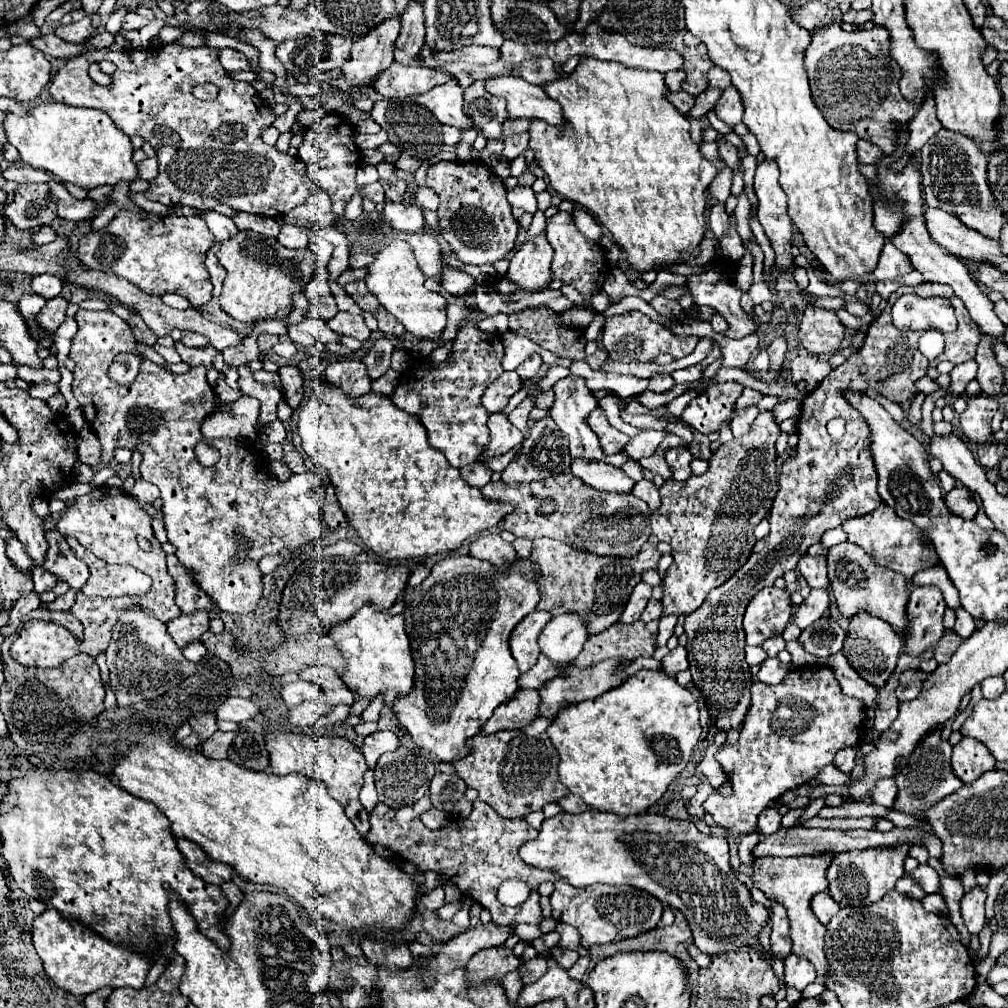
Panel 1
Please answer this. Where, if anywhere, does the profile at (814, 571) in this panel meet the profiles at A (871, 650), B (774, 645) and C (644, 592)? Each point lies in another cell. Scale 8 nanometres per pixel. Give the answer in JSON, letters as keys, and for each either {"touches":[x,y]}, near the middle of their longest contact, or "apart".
{"A":"apart","B":"apart","C":"apart"}

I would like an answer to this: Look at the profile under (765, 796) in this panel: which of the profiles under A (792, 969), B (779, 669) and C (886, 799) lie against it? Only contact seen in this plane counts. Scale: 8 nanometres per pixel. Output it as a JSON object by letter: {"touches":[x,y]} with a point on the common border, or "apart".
{"A":"apart","B":{"touches":[773,684]},"C":"apart"}

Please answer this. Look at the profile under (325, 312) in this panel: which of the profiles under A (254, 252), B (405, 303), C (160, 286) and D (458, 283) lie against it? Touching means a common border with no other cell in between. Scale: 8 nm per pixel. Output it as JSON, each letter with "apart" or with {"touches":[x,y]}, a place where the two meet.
{"A":{"touches":[308,282]},"B":"apart","C":"apart","D":"apart"}

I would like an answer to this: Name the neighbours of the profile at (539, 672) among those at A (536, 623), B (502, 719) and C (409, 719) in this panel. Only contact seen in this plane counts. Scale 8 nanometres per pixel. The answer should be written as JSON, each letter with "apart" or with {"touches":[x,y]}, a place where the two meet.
{"A":{"touches":[532,666]},"B":{"touches":[528,689]},"C":{"touches":[516,681]}}

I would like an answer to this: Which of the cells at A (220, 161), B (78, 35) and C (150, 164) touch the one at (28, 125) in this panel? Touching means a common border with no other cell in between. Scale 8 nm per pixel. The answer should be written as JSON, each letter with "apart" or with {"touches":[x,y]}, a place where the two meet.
{"A":{"touches":[98,109]},"B":"apart","C":{"touches":[137,170]}}

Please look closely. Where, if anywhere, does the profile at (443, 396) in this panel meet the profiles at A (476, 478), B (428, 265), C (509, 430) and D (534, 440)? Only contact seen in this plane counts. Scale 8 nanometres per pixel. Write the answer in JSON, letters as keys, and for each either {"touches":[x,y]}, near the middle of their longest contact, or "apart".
{"A":{"touches":[467,465]},"B":"apart","C":{"touches":[488,437]},"D":"apart"}

